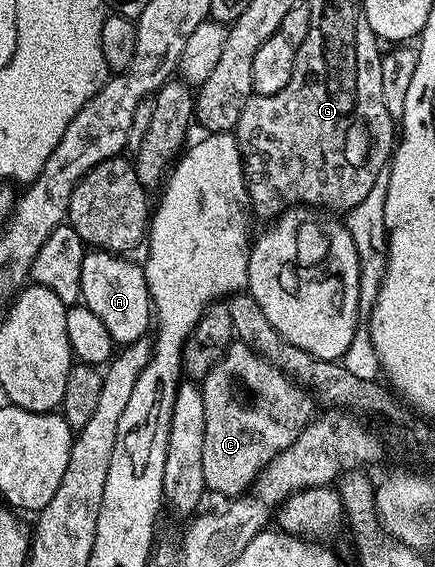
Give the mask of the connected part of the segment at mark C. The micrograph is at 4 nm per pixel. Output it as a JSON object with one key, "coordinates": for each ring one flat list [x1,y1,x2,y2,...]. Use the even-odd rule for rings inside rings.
{"coordinates":[[234,341,225,350,225,355,218,360,211,372,207,372,207,376,200,383,201,395,203,396,203,412,205,413,205,435,203,436,203,480,206,487,210,491,213,490,217,494,229,494,225,496,240,496,250,489,251,476,260,474,261,469,267,465,271,459,278,454,283,448,287,448,299,436,299,432,303,432,306,426,309,425,311,419,314,417,313,402,315,406,314,395,310,394,304,386,293,381,287,377,283,372,279,372,279,368,275,368,263,356,259,356,251,348,247,348,243,343]]}

